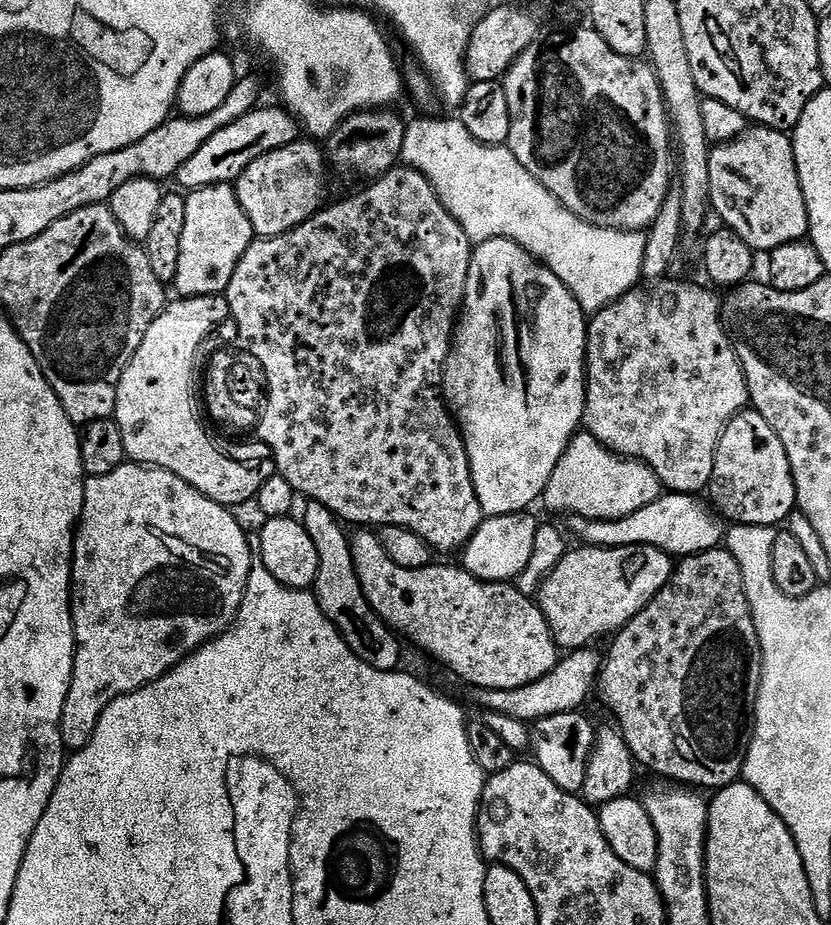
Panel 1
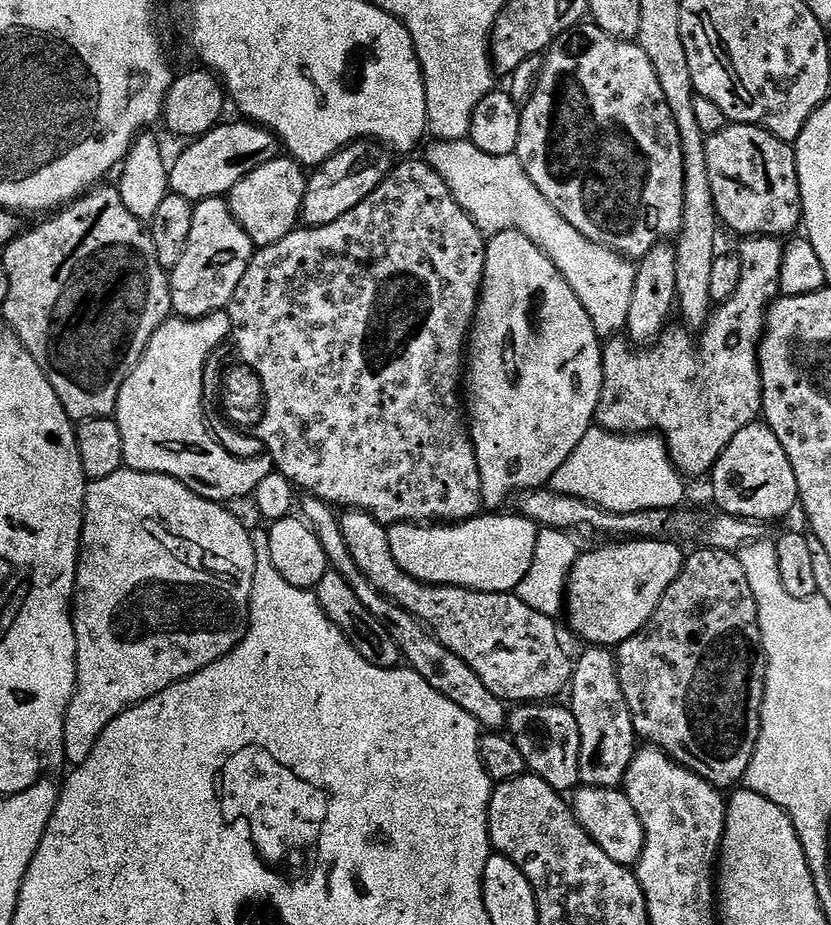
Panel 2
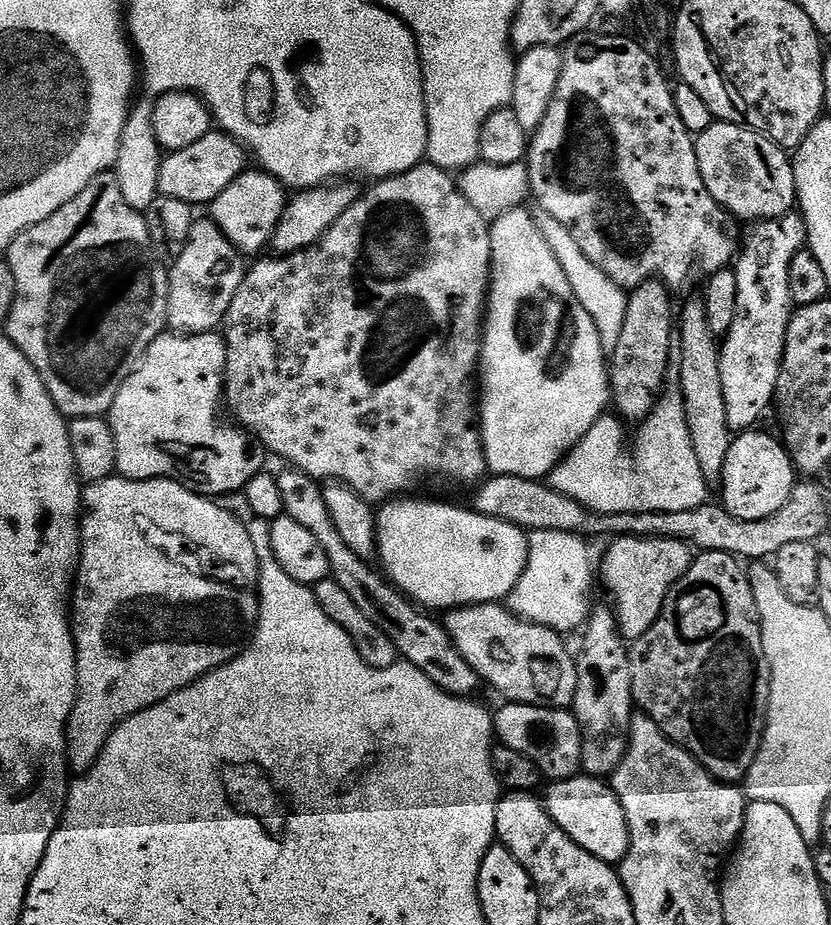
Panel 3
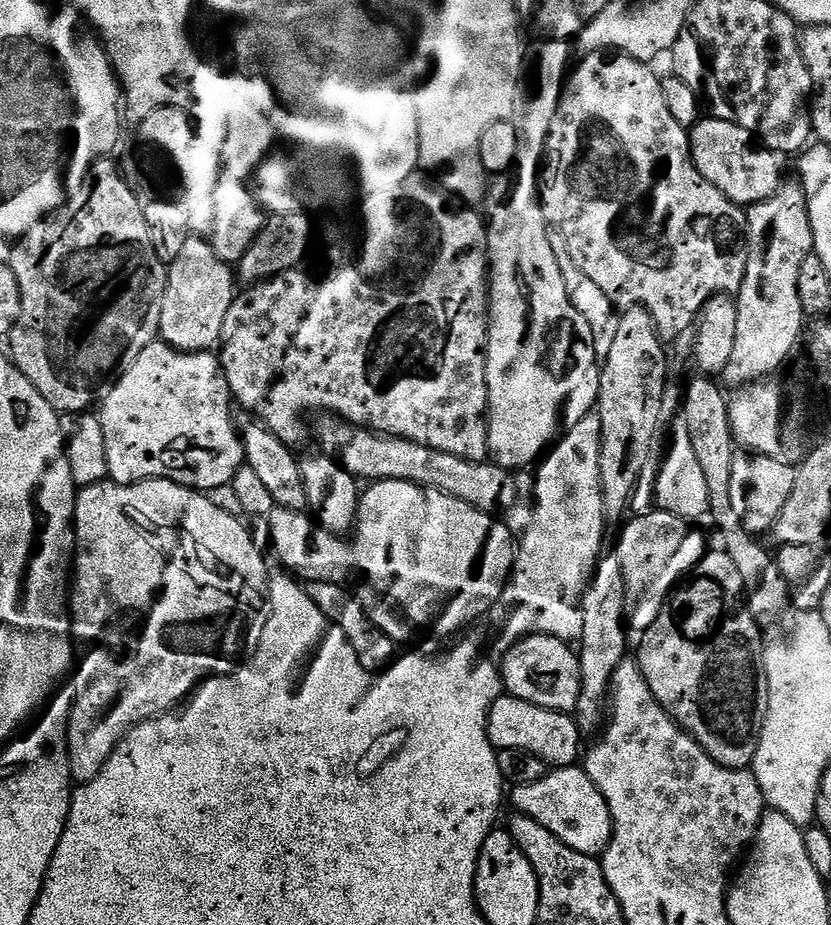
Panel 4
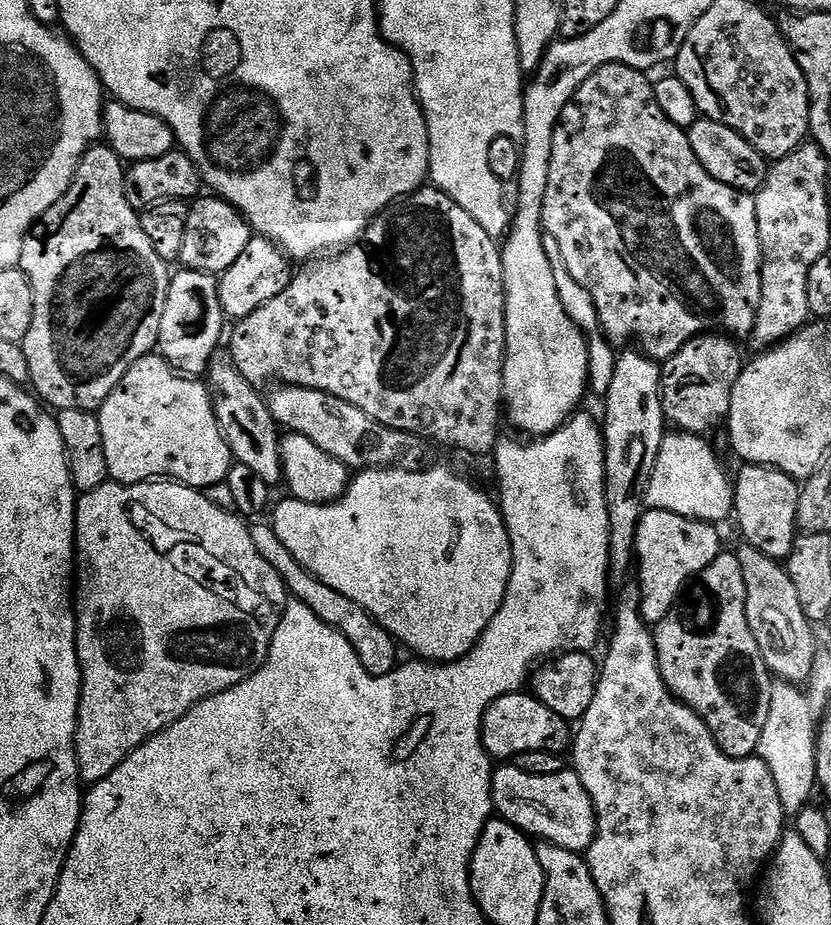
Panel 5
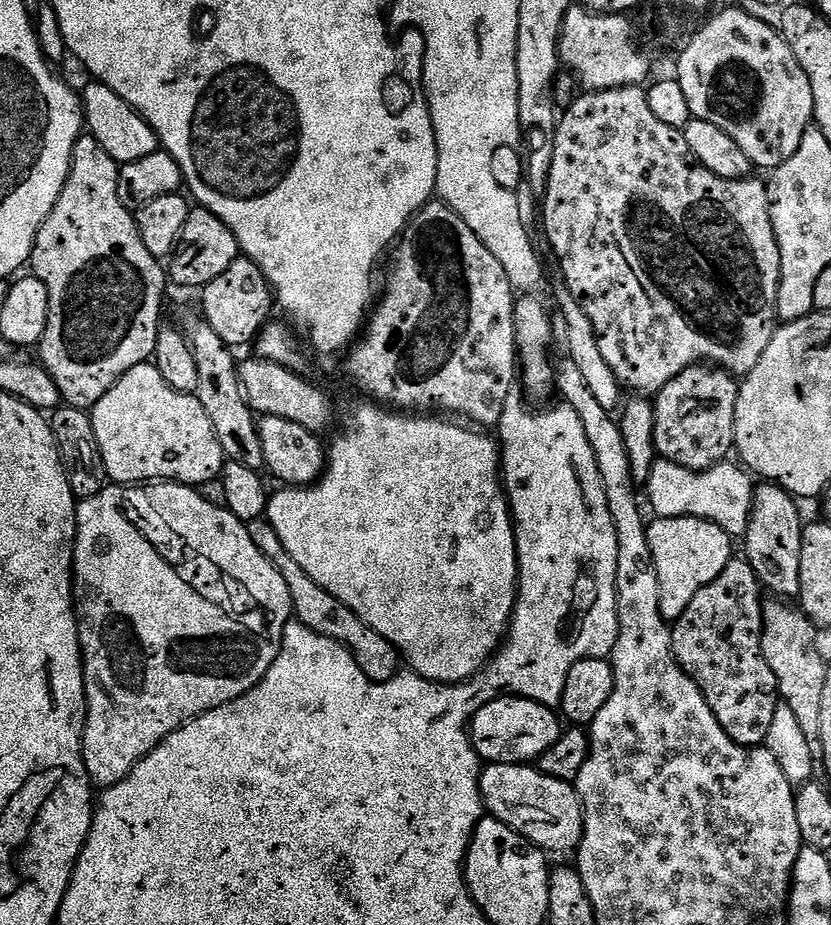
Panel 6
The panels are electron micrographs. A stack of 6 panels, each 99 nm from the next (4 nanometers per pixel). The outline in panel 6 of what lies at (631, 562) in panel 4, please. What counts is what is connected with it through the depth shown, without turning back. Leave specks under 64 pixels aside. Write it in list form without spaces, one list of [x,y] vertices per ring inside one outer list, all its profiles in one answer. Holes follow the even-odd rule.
[[[662,516],[647,525],[648,556],[660,584],[660,598],[665,605],[683,605],[689,597],[698,594],[710,582],[722,574],[722,570],[733,559],[733,537],[725,534],[709,520],[693,516]]]

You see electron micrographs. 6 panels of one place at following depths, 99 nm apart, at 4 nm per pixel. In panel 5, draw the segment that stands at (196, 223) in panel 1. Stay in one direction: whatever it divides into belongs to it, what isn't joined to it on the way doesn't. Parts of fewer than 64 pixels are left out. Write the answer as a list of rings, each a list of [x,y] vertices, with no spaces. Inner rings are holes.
[[[180,270],[168,281],[166,306],[158,330],[158,352],[179,375],[200,378],[218,351],[216,343],[224,332],[226,317],[220,306],[220,290],[215,275],[207,272]]]

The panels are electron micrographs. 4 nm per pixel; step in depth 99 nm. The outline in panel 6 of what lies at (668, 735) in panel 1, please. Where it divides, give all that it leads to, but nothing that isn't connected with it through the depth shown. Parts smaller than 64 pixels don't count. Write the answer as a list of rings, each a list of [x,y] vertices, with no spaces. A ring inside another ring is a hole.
[[[733,558],[729,560],[728,565],[722,570],[722,574],[714,582],[710,582],[702,590],[698,590],[698,594],[694,594],[683,605],[680,617],[676,620],[676,625],[671,625],[670,631],[672,634],[672,655],[675,656],[677,664],[683,668],[685,675],[689,677],[700,688],[700,693],[704,696],[704,700],[708,704],[713,715],[716,716],[716,721],[720,723],[722,730],[726,732],[731,740],[735,740],[738,744],[745,746],[751,745],[752,740],[756,736],[756,727],[764,720],[764,711],[768,708],[768,695],[774,692],[777,687],[776,676],[768,669],[768,664],[764,660],[764,654],[762,651],[762,599],[760,600],[761,589],[758,587],[758,581],[756,575],[752,573],[752,567],[748,565],[747,559]]]

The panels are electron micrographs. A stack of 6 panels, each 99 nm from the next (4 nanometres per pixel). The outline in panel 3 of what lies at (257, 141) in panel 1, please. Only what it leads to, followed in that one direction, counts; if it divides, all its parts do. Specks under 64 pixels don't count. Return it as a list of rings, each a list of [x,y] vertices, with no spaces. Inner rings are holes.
[[[213,130],[206,134],[194,146],[186,146],[186,150],[169,152],[161,159],[158,174],[159,195],[178,198],[193,206],[211,205],[212,201],[234,182],[246,170],[244,164],[246,149],[234,137],[223,130]]]

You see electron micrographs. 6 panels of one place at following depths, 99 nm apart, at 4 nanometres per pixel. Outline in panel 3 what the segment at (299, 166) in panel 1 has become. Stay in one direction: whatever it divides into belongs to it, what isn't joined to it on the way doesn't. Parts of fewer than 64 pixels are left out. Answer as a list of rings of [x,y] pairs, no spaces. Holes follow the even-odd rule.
[[[245,170],[238,178],[234,178],[234,182],[230,182],[230,186],[226,186],[226,190],[222,190],[222,194],[218,194],[218,198],[210,205],[210,219],[222,230],[222,234],[226,234],[226,238],[230,238],[236,249],[248,258],[255,257],[260,254],[255,252],[271,245],[278,218],[282,218],[290,199],[284,185],[269,172],[255,171]]]

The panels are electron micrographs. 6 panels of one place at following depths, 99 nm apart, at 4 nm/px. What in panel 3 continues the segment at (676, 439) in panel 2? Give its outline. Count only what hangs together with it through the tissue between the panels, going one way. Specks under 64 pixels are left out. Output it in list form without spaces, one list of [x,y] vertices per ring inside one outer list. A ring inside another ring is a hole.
[[[799,214],[762,220],[753,223],[751,228],[752,233],[746,236],[746,251],[734,264],[738,278],[738,314],[720,344],[726,422],[736,434],[755,429],[764,411],[773,407],[786,334],[794,311],[790,298],[790,262],[794,262],[794,254],[805,251],[808,242],[808,227]]]

